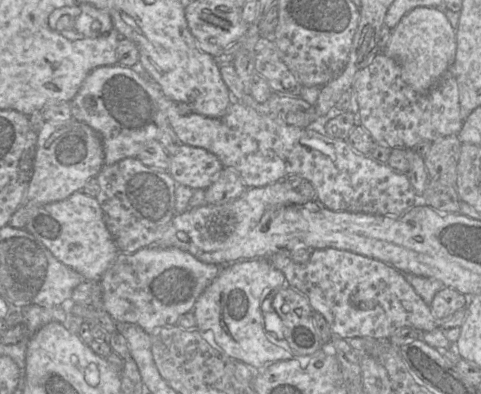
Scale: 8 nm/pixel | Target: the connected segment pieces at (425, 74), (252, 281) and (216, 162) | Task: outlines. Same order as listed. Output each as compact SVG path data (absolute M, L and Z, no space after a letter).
M417 7L392 29L390 41L381 52L399 64L401 77L408 86L417 93L426 93L451 71L456 49L456 33L442 11Z
M267 258L242 260L222 266L218 276L194 305L192 312L196 319L196 330L235 362L251 367L254 373L271 363L290 360L294 356L287 341L279 341L265 330L261 312L265 295L284 285L284 274L272 266Z
M182 144L177 153L170 156L168 173L175 180L177 185L184 185L193 190L206 190L224 169L219 158L204 148L193 147Z

